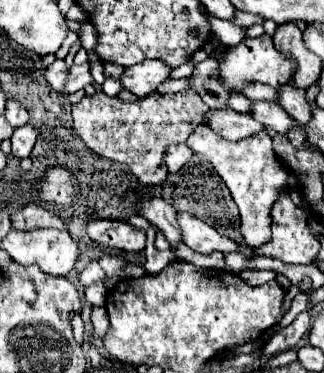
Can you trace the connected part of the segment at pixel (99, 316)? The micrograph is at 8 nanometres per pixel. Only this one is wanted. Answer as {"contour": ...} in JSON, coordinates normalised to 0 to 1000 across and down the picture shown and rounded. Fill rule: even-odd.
{"contour":[[[306,820],[287,826],[281,869],[287,869],[287,901],[293,901],[293,906],[312,906],[318,890],[330,890],[330,869],[336,869],[336,858],[330,858],[324,826],[306,826]]]}

